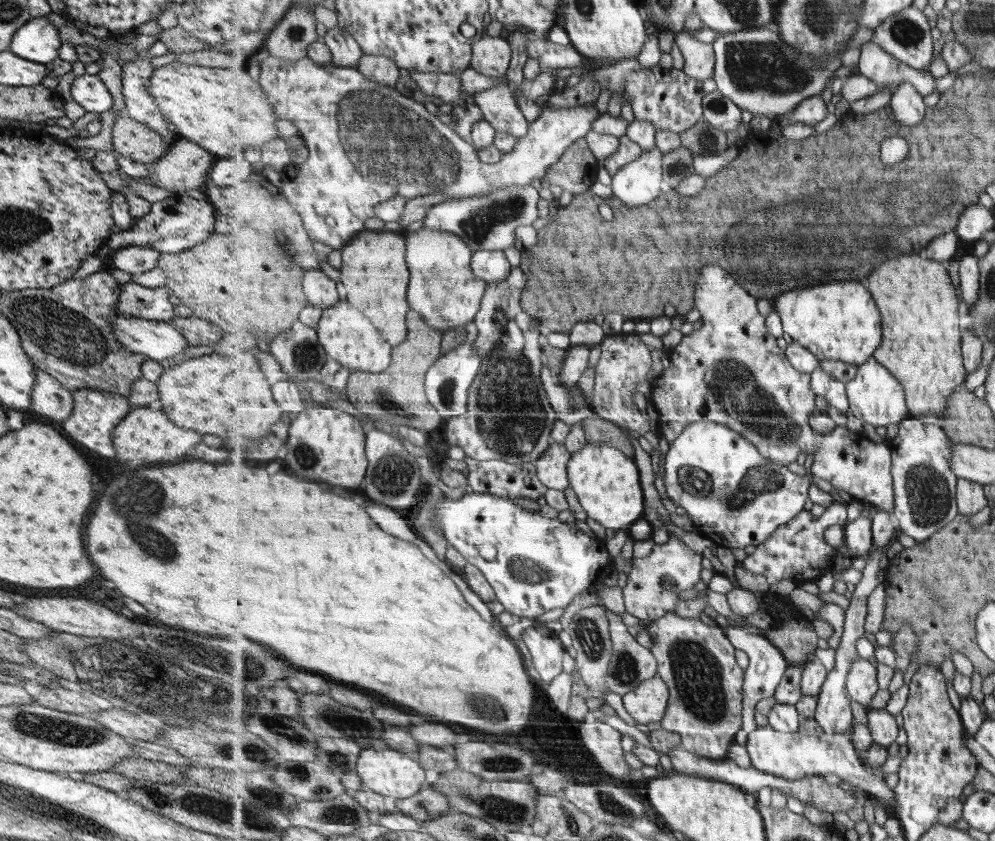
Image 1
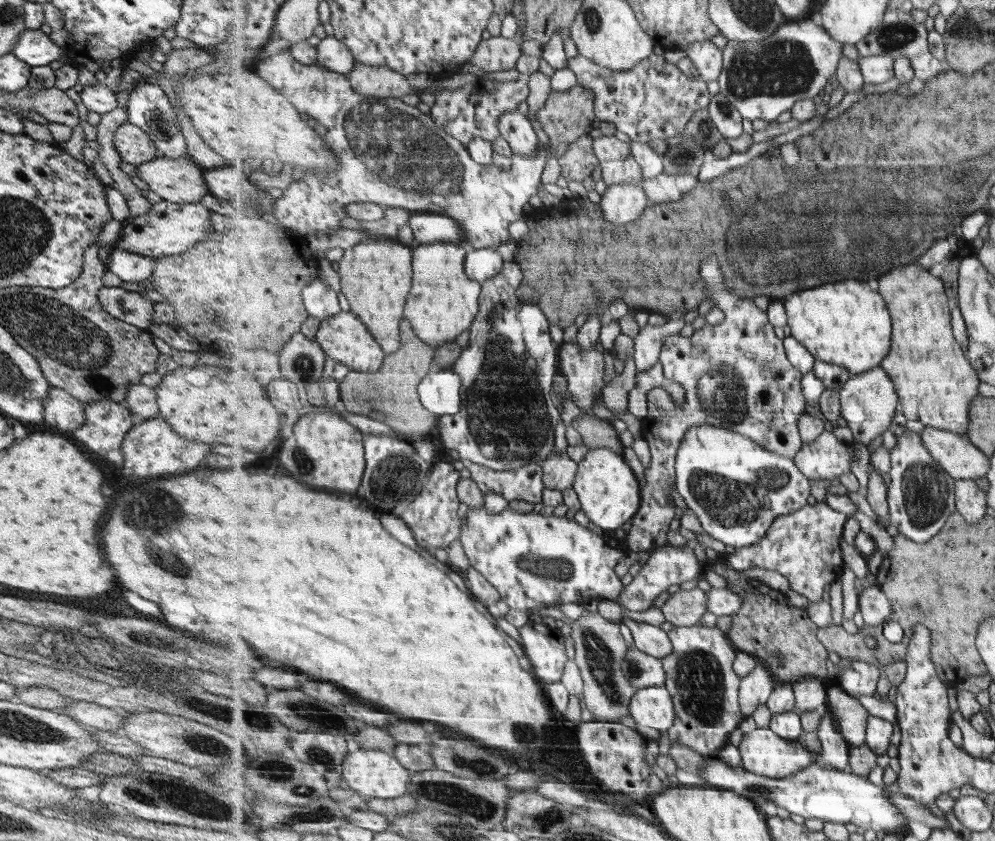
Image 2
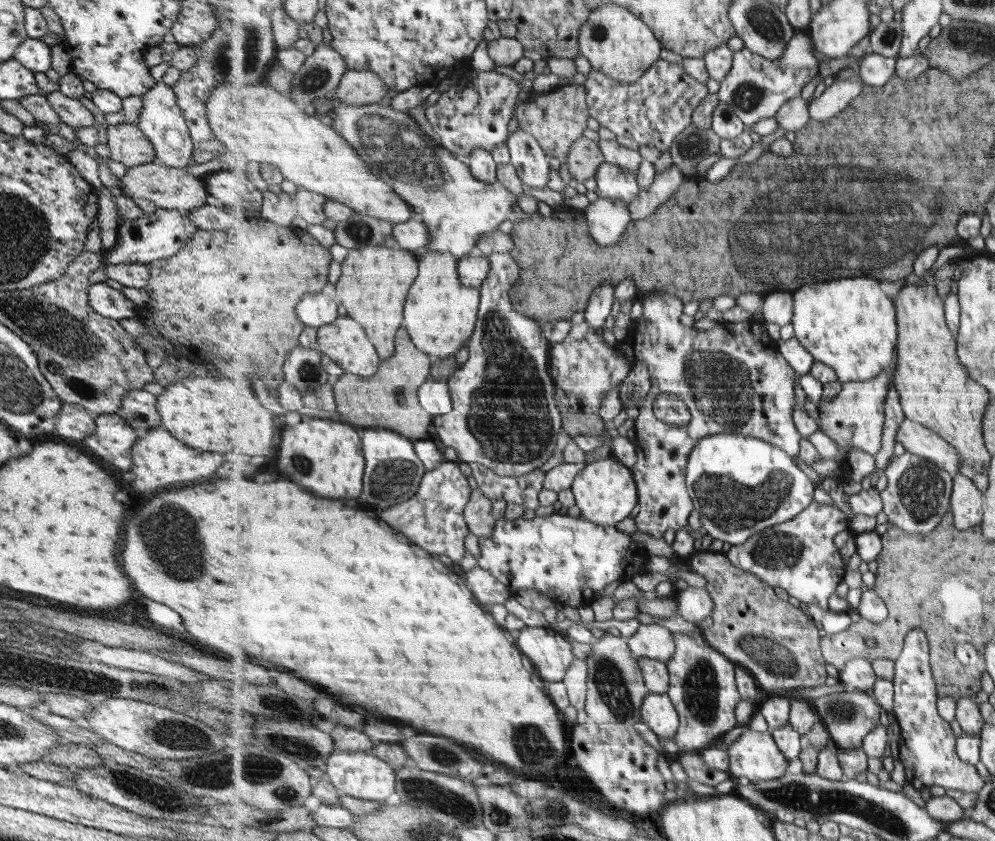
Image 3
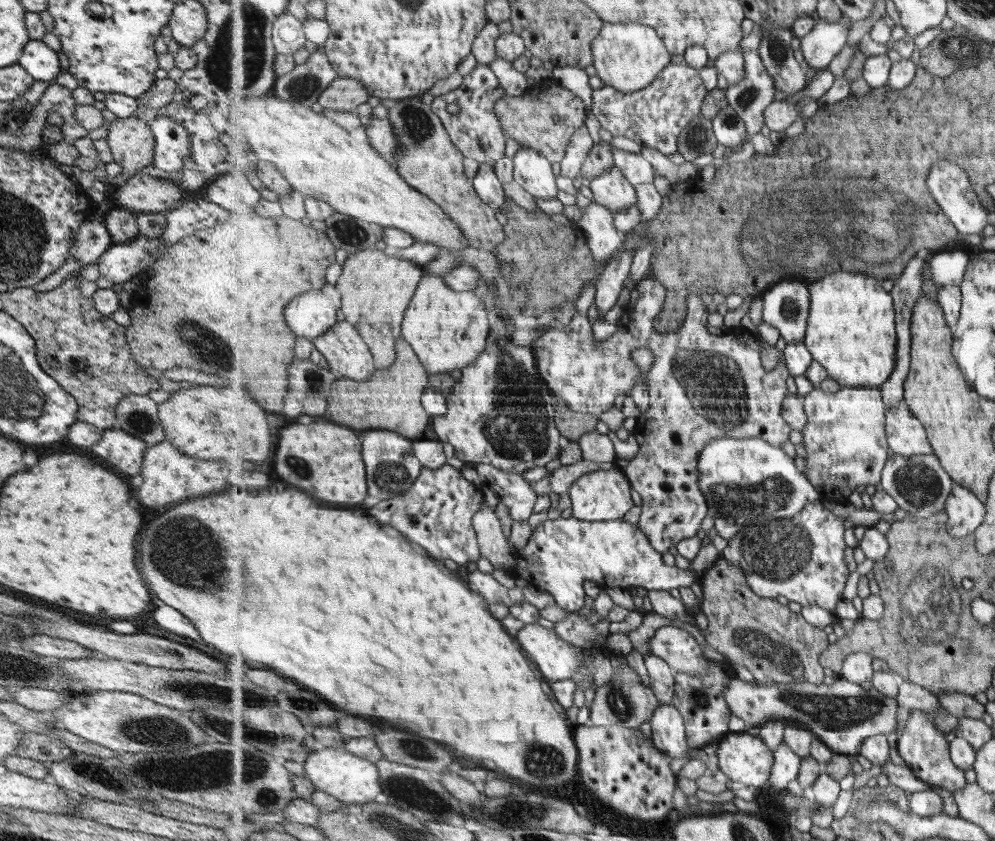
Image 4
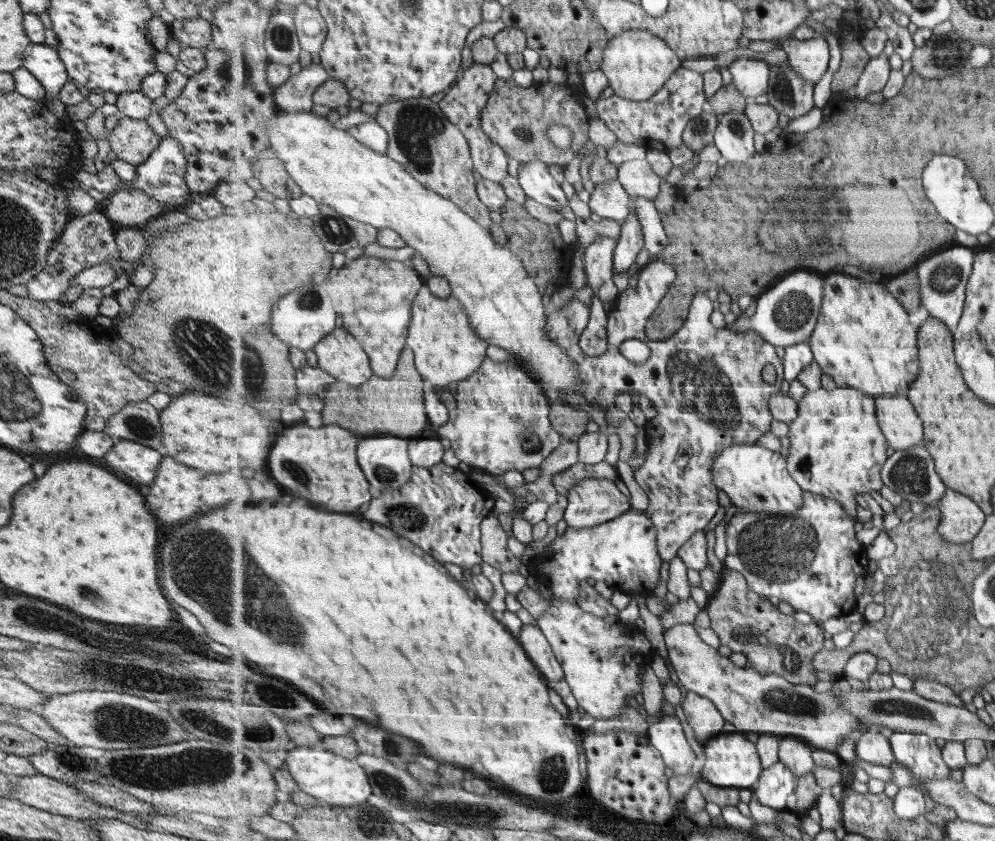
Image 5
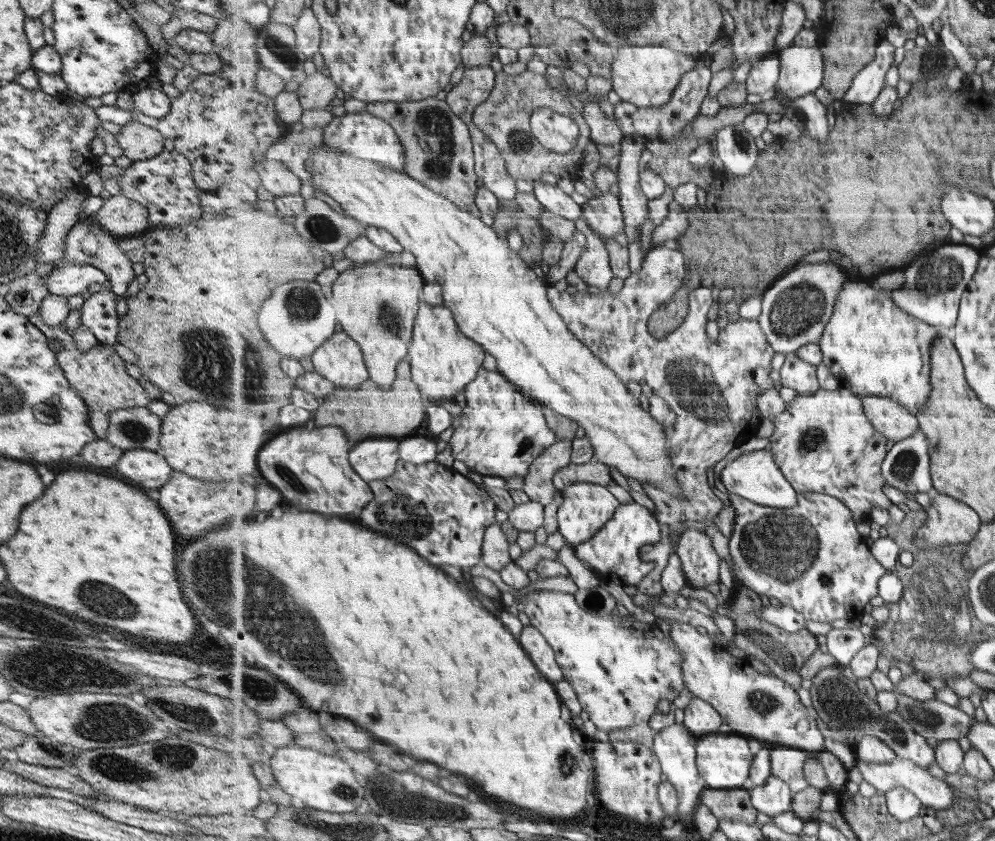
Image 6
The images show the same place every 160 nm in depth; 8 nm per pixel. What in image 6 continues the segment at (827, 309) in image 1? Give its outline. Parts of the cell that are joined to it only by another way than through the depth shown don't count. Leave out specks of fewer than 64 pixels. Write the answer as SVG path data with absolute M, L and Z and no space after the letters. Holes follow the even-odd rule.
M858 278L844 284L844 289L836 300L835 314L825 327L824 337L819 345L823 350L823 364L831 369L841 388L849 389L861 398L889 398L907 406L915 415L925 404L929 404L929 398L933 394L933 345L937 344L939 338L941 335L935 326L903 310L888 291Z

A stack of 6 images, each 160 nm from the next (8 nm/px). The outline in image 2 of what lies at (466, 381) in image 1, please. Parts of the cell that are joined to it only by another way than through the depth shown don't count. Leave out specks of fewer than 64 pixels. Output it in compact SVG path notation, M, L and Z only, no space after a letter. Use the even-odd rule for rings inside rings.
M453 367L447 369L432 369L428 376L421 381L418 387L420 400L423 406L438 416L452 416L461 412L461 387L463 387L463 379L460 374L454 371Z

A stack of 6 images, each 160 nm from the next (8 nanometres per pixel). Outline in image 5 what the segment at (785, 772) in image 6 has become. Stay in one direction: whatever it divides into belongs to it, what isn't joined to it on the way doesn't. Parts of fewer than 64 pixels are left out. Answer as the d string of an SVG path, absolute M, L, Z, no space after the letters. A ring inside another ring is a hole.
M795 737L780 739L780 760L795 773L798 782L802 776L809 774L817 767L812 749L811 745Z

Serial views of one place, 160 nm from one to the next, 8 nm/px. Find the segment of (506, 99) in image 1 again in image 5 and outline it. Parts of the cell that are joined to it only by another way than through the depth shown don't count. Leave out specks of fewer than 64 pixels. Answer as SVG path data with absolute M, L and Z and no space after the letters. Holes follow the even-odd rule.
M542 160L526 162L518 169L518 179L526 196L539 201L542 205L560 209L569 204L564 187L551 176L547 163Z

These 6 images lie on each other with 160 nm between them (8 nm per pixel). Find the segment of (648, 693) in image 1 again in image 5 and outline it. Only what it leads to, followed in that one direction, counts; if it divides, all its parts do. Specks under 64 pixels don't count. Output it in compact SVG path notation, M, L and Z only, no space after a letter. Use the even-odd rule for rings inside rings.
M671 712L652 724L647 732L651 742L661 751L668 768L675 775L691 774L697 762L697 754L687 742L681 720Z

